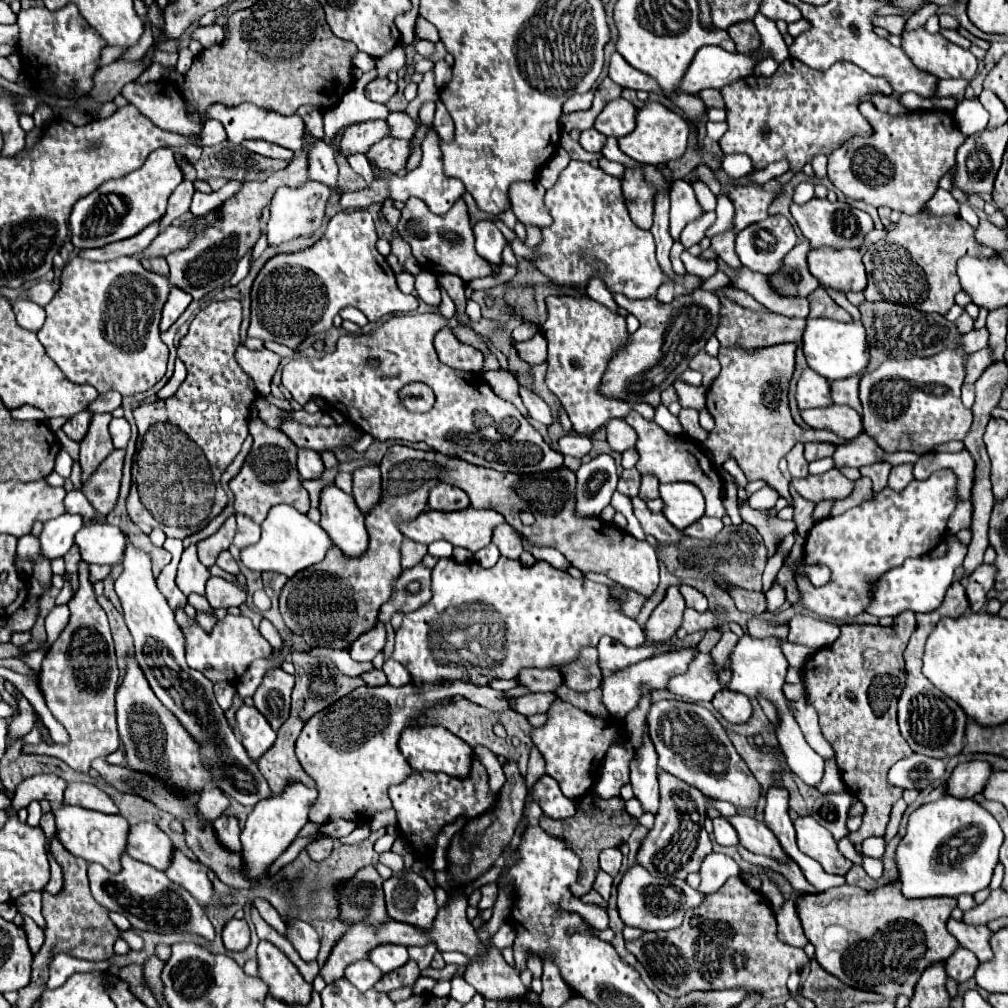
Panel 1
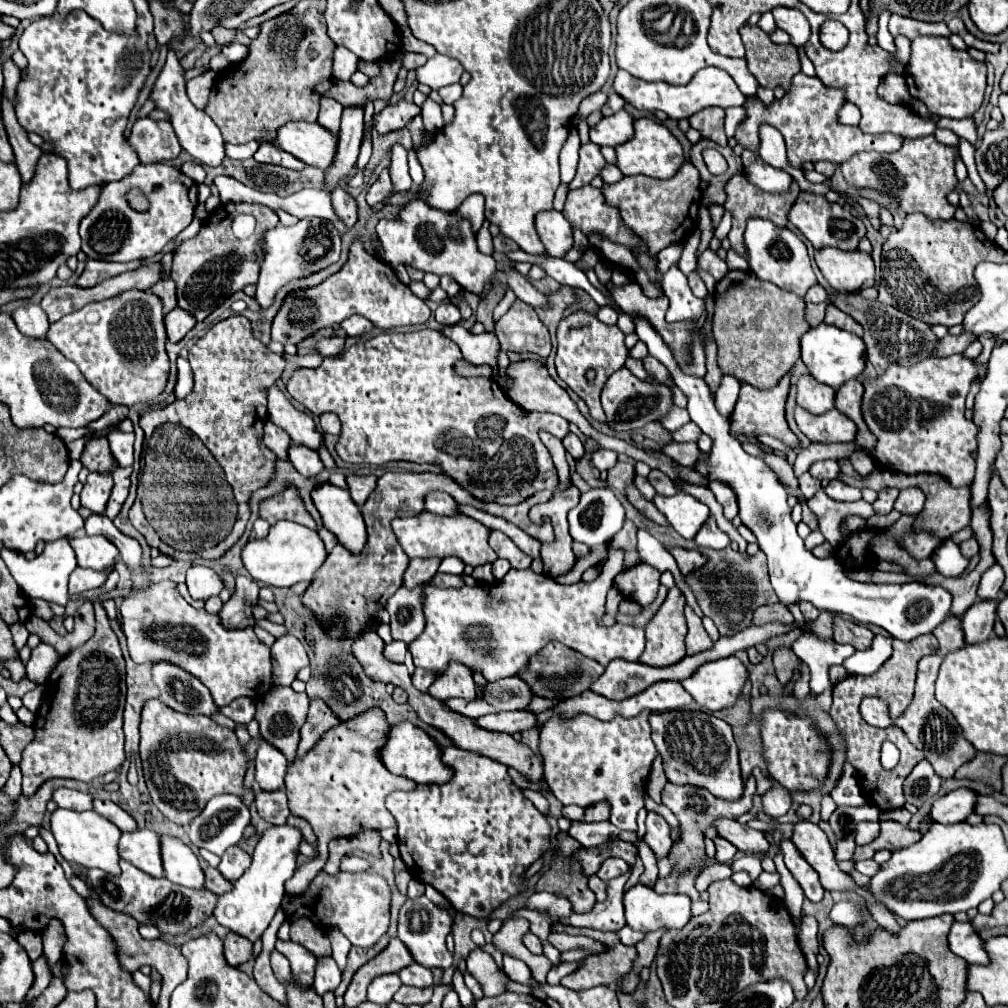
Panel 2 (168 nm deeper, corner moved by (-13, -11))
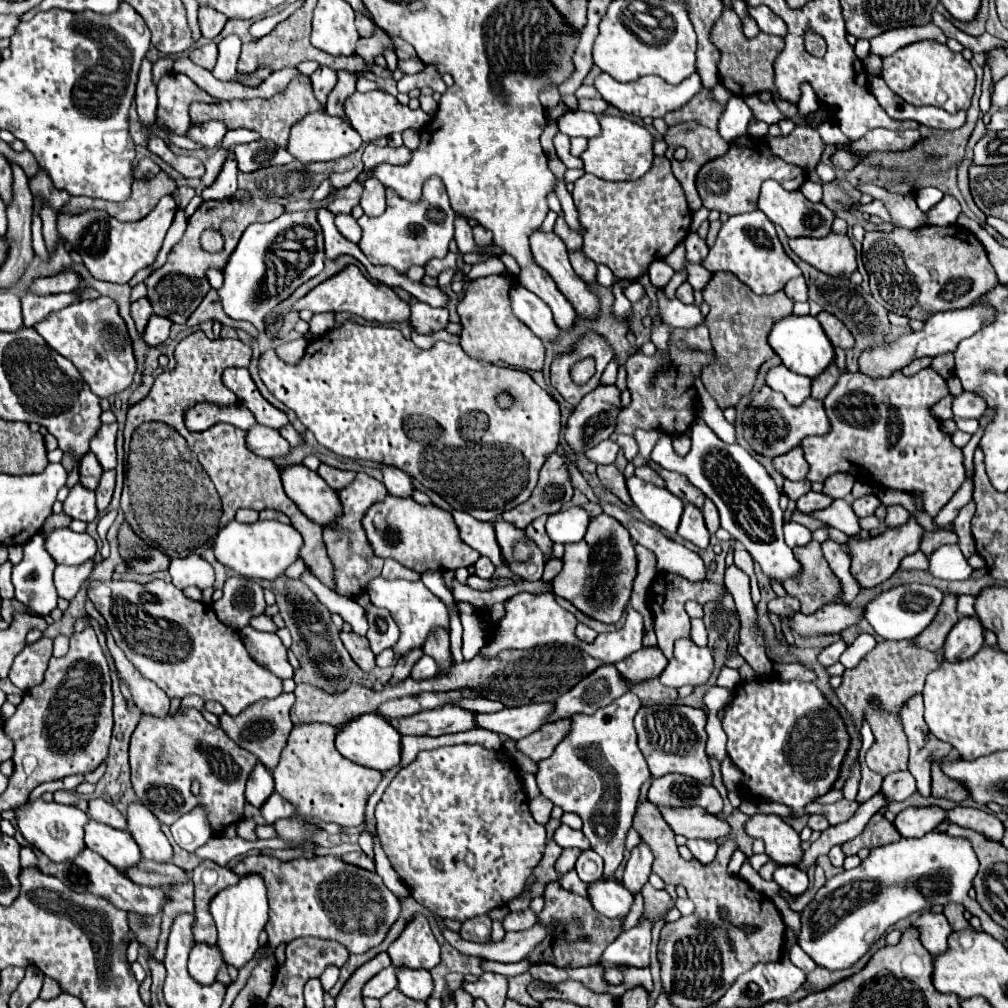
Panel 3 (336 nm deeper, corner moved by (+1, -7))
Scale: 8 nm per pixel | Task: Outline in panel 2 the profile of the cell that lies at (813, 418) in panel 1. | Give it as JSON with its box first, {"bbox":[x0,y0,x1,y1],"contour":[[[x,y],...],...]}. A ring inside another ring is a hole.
{"bbox":[796,406,858,442],"contour":[[[796,406],[796,422],[812,442],[854,442],[858,432],[856,424],[836,408],[826,414],[814,416]]]}

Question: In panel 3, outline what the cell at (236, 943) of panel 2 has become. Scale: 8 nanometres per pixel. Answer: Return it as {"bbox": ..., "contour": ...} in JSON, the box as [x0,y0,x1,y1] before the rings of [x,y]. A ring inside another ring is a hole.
{"bbox":[188,944,222,986],"contour":[[[196,944],[188,958],[188,974],[202,986],[212,984],[216,980],[216,972],[222,966],[222,956],[218,956],[218,948],[206,948],[206,944]]]}

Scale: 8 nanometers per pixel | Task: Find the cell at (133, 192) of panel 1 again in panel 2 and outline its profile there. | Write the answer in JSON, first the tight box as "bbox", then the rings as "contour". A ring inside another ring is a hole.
{"bbox":[80,164,198,262],"contour":[[[150,164],[136,166],[122,180],[104,186],[94,210],[80,222],[82,250],[92,260],[108,262],[130,262],[138,258],[152,258],[170,240],[174,240],[194,218],[194,208],[198,204],[196,182],[184,176],[178,168],[170,164]],[[138,188],[150,202],[148,210],[138,212],[130,208],[126,194]]]}

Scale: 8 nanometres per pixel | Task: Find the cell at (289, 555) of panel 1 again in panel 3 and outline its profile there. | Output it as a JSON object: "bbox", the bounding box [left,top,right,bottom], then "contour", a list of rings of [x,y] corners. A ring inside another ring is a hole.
{"bbox":[214,520,302,580],"contour":[[[230,520],[224,528],[220,528],[214,544],[214,556],[226,568],[232,568],[236,574],[246,578],[264,578],[274,580],[280,576],[296,558],[302,548],[302,536],[288,524],[278,520],[258,520],[254,524],[242,524],[238,520]]]}

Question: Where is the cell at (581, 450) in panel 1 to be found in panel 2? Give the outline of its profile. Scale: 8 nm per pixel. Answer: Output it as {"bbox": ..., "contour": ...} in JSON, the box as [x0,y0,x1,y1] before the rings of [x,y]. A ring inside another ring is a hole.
{"bbox":[590,448,618,470],"contour":[[[600,448],[596,452],[592,452],[590,456],[590,462],[598,468],[598,470],[610,470],[614,464],[616,464],[616,458],[618,454],[614,450],[606,450],[606,448]]]}

